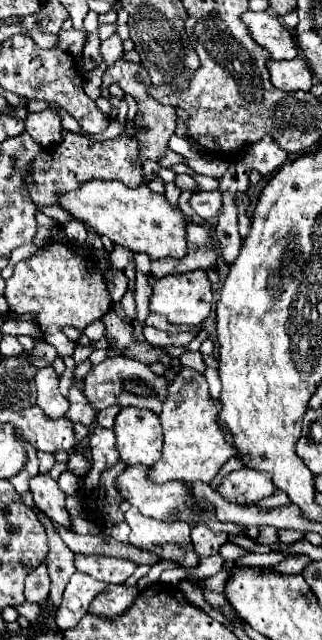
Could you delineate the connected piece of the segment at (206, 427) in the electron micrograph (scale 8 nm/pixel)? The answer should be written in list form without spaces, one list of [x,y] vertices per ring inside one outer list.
[[[184,367],[168,387],[168,399],[158,415],[164,431],[162,457],[150,467],[148,479],[152,483],[182,481],[192,485],[194,481],[210,483],[222,465],[236,455],[236,449],[224,441],[220,425],[214,421],[220,413],[220,401],[210,397],[206,377],[190,367]]]

